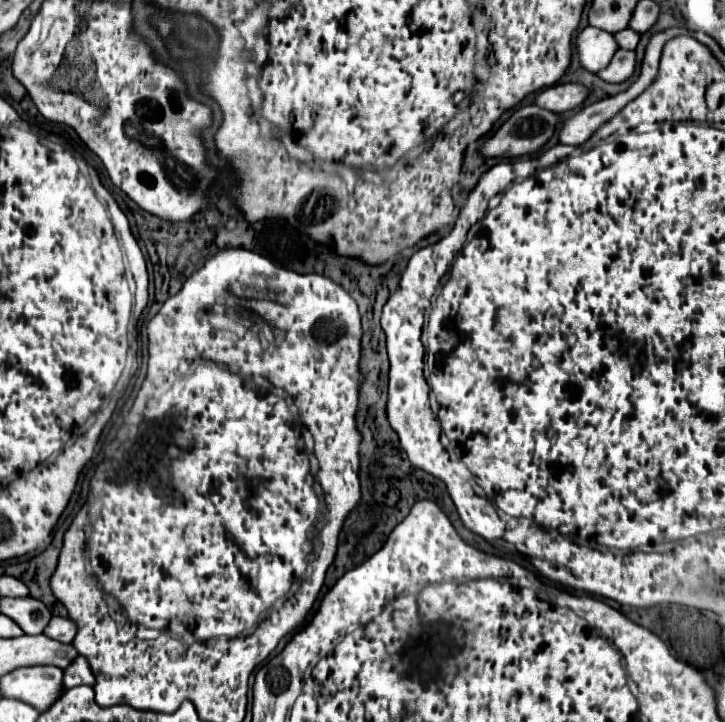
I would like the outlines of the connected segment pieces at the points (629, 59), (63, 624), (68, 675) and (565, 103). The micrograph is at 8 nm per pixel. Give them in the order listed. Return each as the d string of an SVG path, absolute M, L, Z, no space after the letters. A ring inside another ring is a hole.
M617 50L609 66L605 66L605 70L599 70L597 76L605 82L625 82L627 78L631 78L633 70L635 70L635 52Z
M53 616L49 626L43 630L45 636L57 640L57 642L63 642L63 644L71 644L75 634L77 634L77 628L75 624L69 620L69 618L59 618L59 616Z
M85 656L75 658L75 660L63 670L63 684L65 684L65 688L75 688L75 686L81 686L81 684L87 684L87 686L93 686L93 684L95 684L93 672L91 672Z
M555 84L541 90L535 98L535 104L551 112L567 112L579 106L587 96L587 88L581 84Z

